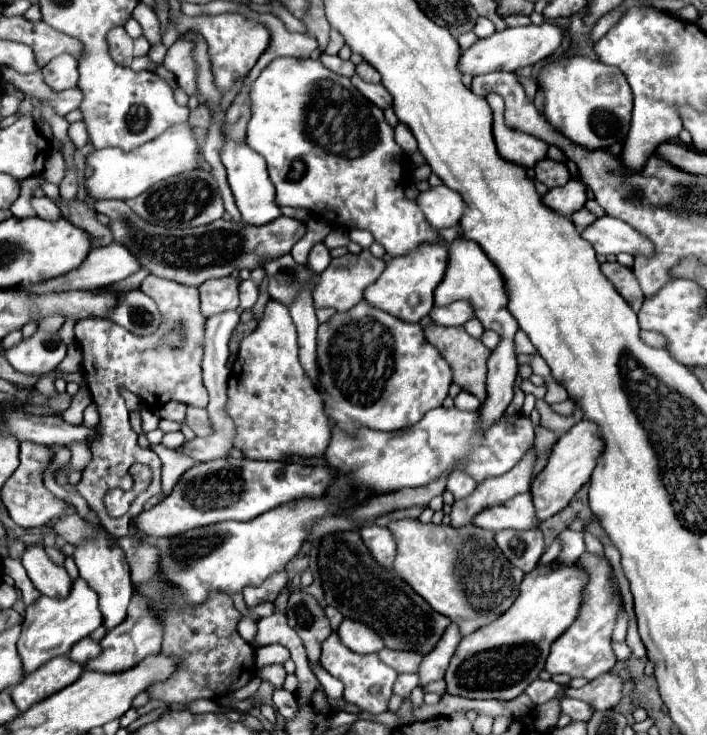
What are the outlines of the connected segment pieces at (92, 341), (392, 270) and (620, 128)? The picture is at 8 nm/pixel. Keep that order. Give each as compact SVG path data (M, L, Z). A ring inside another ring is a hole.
M147 276L141 284L141 290L145 294L149 294L151 298L155 298L155 302L161 310L161 316L163 316L161 332L153 334L151 338L137 338L123 326L113 324L111 320L103 320L103 318L81 320L75 324L75 340L85 358L83 374L87 378L91 398L101 416L101 422L97 426L97 438L93 438L93 442L89 442L93 460L83 470L83 478L77 484L77 492L87 500L89 508L97 512L103 526L117 538L127 536L129 522L137 514L143 512L143 506L149 498L153 498L161 492L161 460L155 452L149 452L139 446L137 436L133 432L133 428L129 426L129 412L127 412L123 396L119 396L119 390L125 388L129 392L139 394L139 398L143 398L145 404L151 408L161 408L171 400L199 406L199 408L207 406L207 390L205 390L203 378L201 378L205 318L199 312L197 288L183 286L173 280L165 280L165 278L157 278L157 276ZM135 462L147 464L151 468L153 482L131 504L131 508L125 516L111 518L105 512L103 496L111 488L131 490L133 478L127 474L127 470Z
M443 242L421 244L417 250L391 258L379 280L365 290L365 300L405 322L419 322L433 308L433 292L445 276L449 262L449 246Z
M565 56L543 66L537 74L545 102L543 114L551 126L585 148L609 148L621 142L631 122L631 88L623 72L585 56Z

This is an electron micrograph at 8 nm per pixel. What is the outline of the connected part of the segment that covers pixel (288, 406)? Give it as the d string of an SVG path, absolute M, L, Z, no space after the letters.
M269 302L257 330L243 338L231 368L227 412L235 422L235 448L253 460L283 460L289 454L321 456L331 442L331 426L315 384L299 362L297 332L287 306Z

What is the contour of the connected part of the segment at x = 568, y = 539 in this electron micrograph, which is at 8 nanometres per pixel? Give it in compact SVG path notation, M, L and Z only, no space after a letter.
M567 528L567 530L563 530L563 532L559 534L559 538L563 540L563 552L559 554L557 562L563 562L563 564L573 562L573 560L577 560L577 558L585 552L583 530L579 530L579 532L577 532L577 530Z

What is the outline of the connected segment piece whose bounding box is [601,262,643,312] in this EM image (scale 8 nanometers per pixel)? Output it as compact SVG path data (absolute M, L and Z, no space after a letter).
M605 262L601 264L601 270L603 274L613 282L615 290L625 298L625 302L635 310L639 312L641 304L643 304L643 294L641 294L641 288L639 288L639 282L635 278L635 274L631 272L631 268L627 266L621 266L619 262Z

